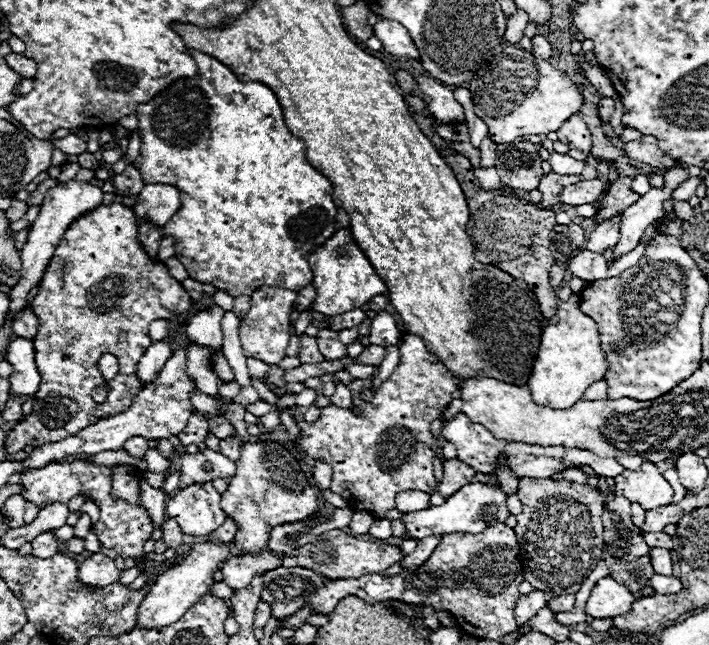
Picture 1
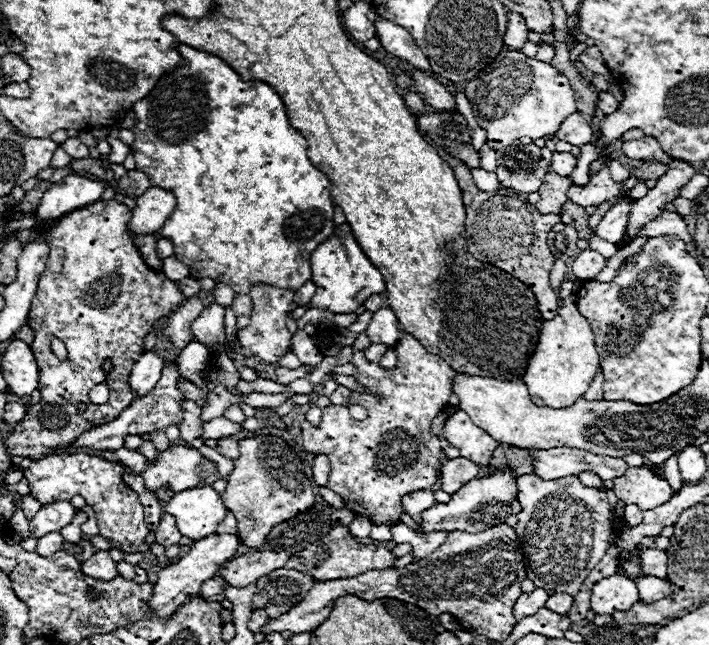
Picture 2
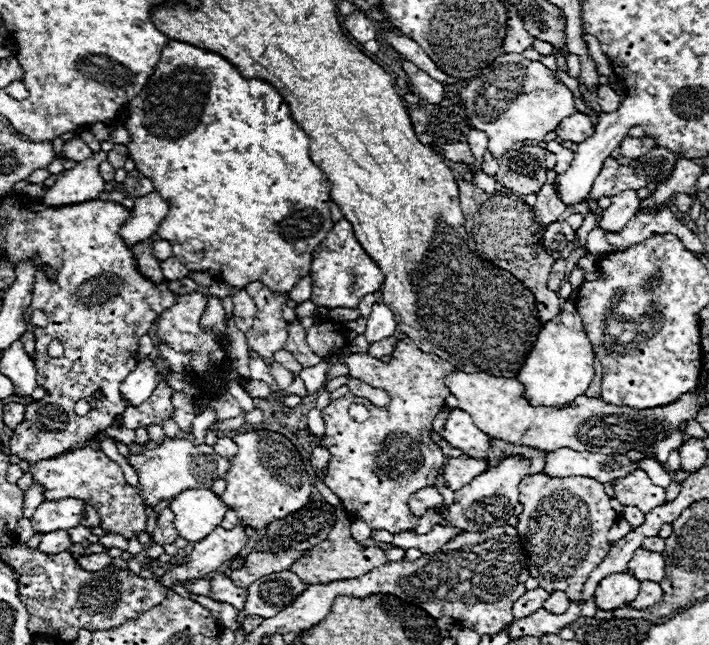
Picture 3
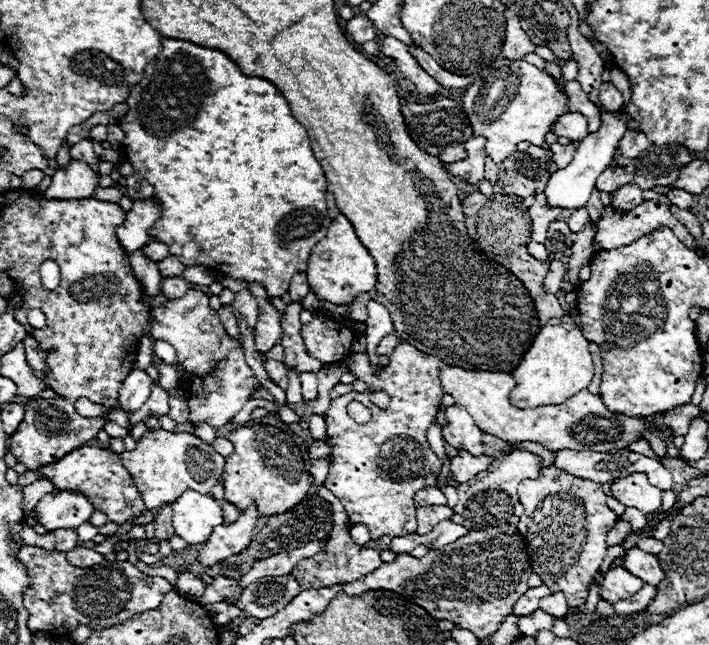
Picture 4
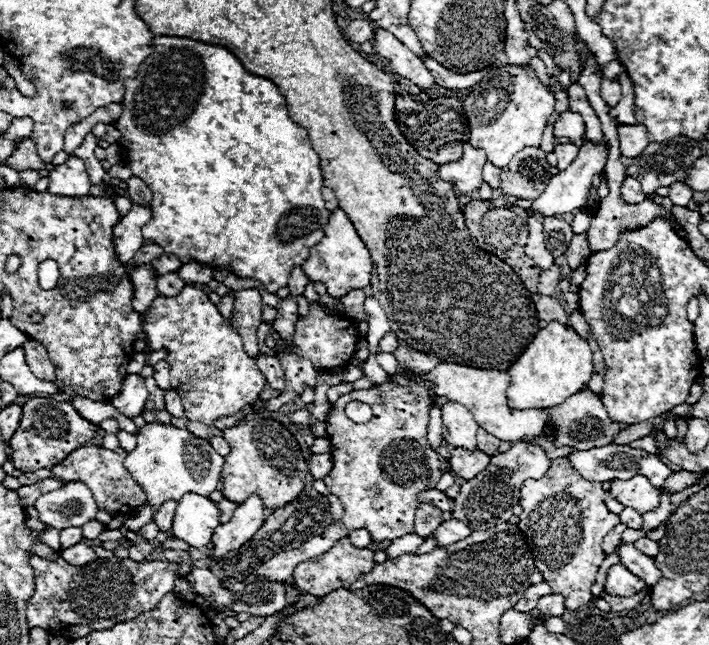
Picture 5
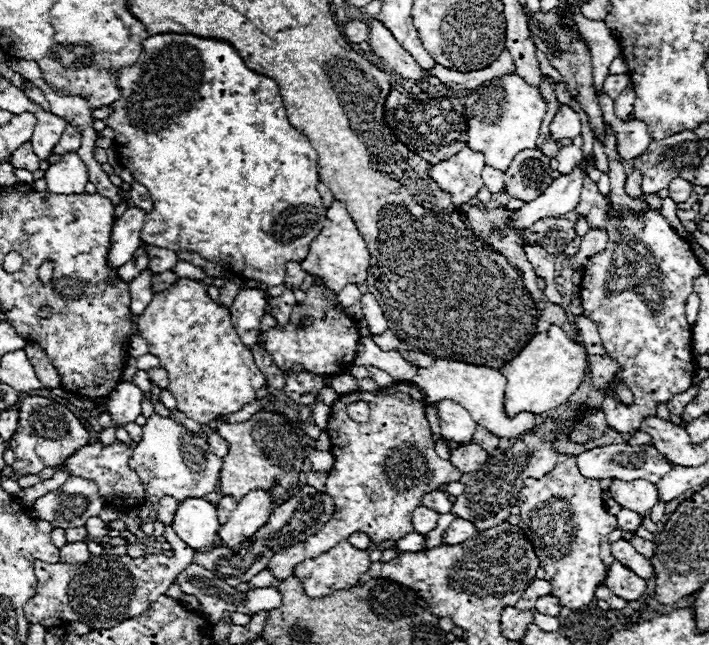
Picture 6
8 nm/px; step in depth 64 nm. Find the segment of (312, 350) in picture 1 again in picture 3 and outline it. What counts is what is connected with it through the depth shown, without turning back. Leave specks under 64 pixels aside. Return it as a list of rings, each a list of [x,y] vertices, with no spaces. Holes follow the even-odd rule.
[[[294,320],[294,322],[288,324],[288,342],[286,342],[284,348],[286,348],[290,354],[294,354],[296,360],[298,360],[304,368],[306,368],[306,366],[316,366],[316,364],[322,362],[322,358],[316,356],[316,354],[310,350],[310,346],[308,346],[308,342],[306,342],[306,332],[304,332],[304,328],[300,326],[298,320]]]

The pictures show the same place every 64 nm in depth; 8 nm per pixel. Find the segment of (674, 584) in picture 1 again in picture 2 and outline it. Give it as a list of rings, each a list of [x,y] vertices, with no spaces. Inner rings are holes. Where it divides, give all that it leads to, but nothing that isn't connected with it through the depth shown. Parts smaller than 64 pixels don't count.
[[[646,576],[638,582],[638,592],[640,592],[640,600],[654,602],[654,600],[660,600],[660,598],[666,598],[668,594],[672,594],[674,586],[666,578]]]

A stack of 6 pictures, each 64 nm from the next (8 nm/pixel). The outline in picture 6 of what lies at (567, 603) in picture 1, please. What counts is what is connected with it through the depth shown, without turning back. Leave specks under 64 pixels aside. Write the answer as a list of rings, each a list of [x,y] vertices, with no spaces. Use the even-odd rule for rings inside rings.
[[[544,596],[544,598],[536,600],[536,612],[540,612],[540,614],[558,616],[560,608],[562,608],[562,604],[560,604],[560,600],[556,596]]]

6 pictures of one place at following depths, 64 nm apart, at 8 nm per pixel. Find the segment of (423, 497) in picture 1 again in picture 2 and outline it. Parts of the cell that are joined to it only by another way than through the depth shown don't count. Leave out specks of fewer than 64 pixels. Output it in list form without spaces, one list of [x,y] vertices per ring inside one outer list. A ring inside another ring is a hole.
[[[416,490],[412,494],[406,494],[402,498],[402,508],[404,512],[408,512],[416,522],[420,520],[420,514],[428,508],[432,508],[436,504],[434,500],[434,492],[432,490]]]

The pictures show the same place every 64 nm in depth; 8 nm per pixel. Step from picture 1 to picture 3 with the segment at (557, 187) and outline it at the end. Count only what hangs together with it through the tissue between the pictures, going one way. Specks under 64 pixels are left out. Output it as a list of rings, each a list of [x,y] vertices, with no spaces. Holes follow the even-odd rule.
[[[548,170],[548,180],[538,192],[538,200],[534,204],[534,212],[538,222],[554,222],[566,210],[566,204],[556,194],[556,172]]]

